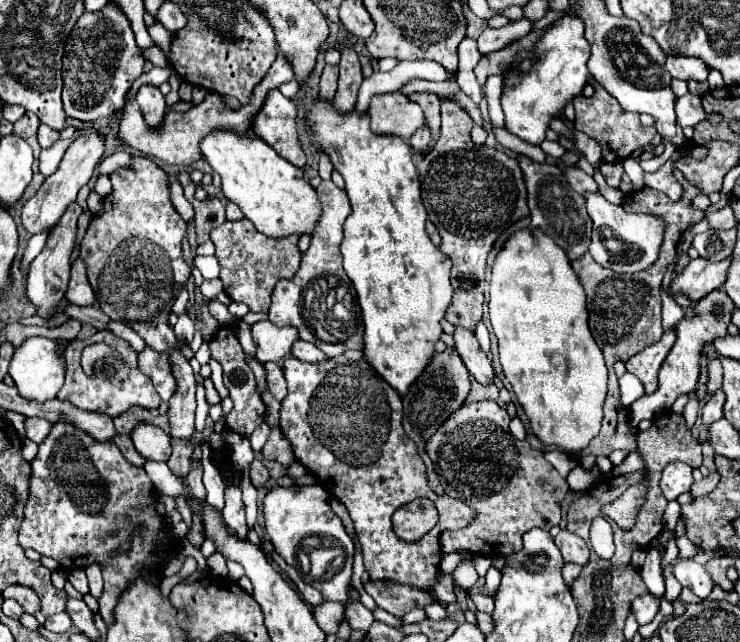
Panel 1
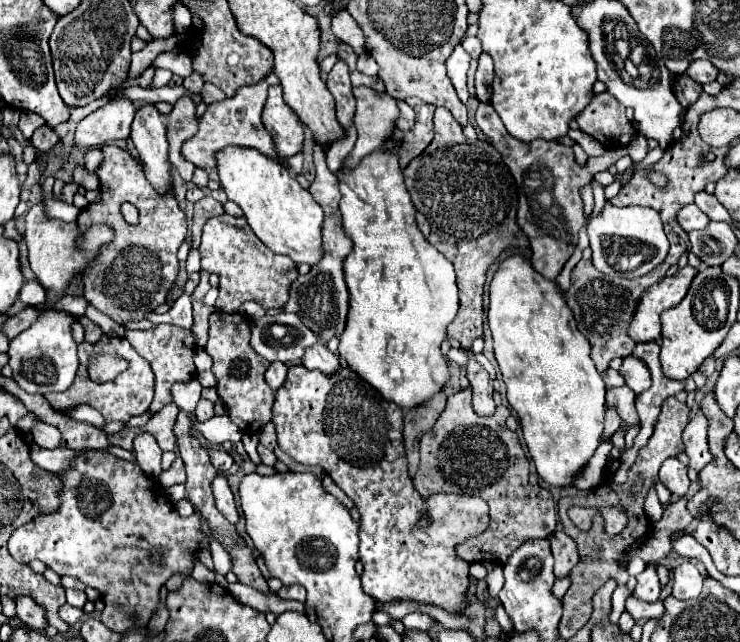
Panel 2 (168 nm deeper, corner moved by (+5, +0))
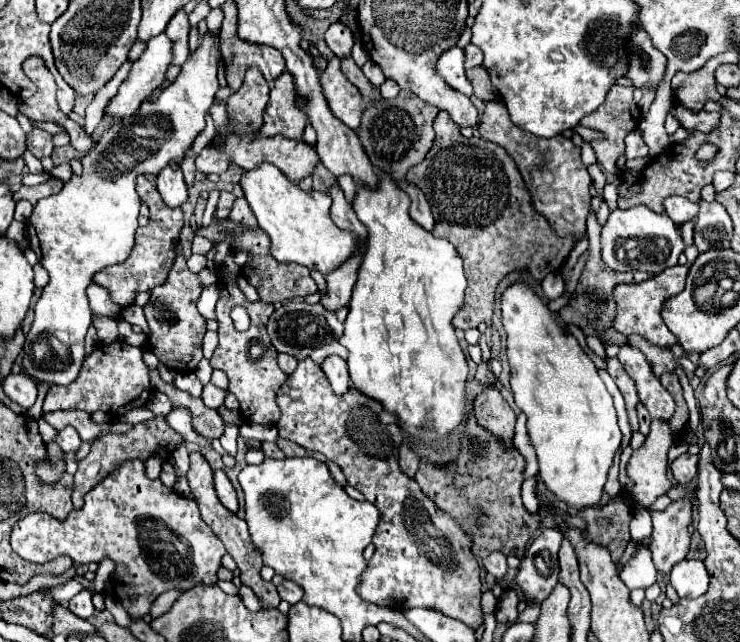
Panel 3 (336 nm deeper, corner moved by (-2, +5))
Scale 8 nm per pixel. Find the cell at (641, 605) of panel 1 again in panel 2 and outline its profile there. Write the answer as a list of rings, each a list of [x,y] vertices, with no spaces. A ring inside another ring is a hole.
[[[655,562],[649,564],[645,568],[645,572],[641,572],[637,576],[637,588],[633,592],[635,598],[643,600],[643,602],[657,602],[659,600],[659,594],[661,594],[661,582],[657,578],[657,572],[655,572]]]

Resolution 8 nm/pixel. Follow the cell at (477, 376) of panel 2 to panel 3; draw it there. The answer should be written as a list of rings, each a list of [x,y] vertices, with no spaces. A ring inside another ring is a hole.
[[[498,389],[480,393],[476,397],[476,401],[474,401],[474,415],[476,415],[476,421],[484,429],[488,429],[492,435],[500,437],[504,447],[512,447],[516,413],[504,401],[504,397],[500,395]]]

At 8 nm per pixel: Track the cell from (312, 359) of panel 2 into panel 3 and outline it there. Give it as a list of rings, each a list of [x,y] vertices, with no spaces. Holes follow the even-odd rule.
[[[328,357],[322,363],[322,371],[326,373],[332,389],[336,395],[344,395],[346,389],[350,387],[350,375],[348,375],[348,367],[346,361],[342,361],[340,357]]]

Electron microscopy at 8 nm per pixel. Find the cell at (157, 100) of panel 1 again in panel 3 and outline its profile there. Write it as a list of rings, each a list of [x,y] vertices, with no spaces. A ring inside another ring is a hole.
[[[170,163],[160,171],[160,175],[156,177],[156,189],[168,207],[180,207],[188,199],[188,189],[176,163]]]

